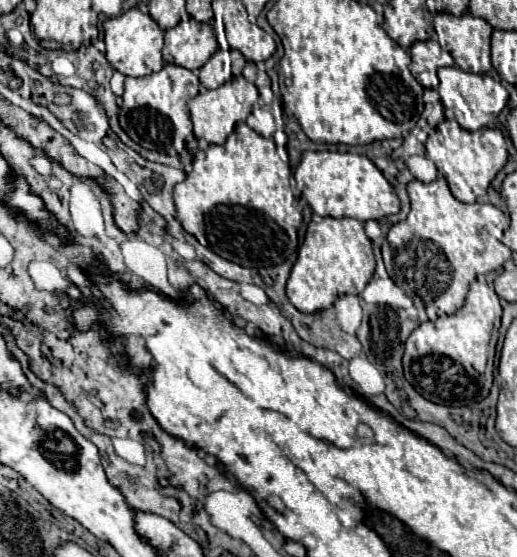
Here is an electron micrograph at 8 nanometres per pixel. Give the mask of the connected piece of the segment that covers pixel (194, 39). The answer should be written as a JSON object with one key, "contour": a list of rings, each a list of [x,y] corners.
{"contour":[[[188,17],[176,27],[166,29],[162,57],[166,63],[196,71],[210,59],[216,49],[218,41],[212,25]]]}

